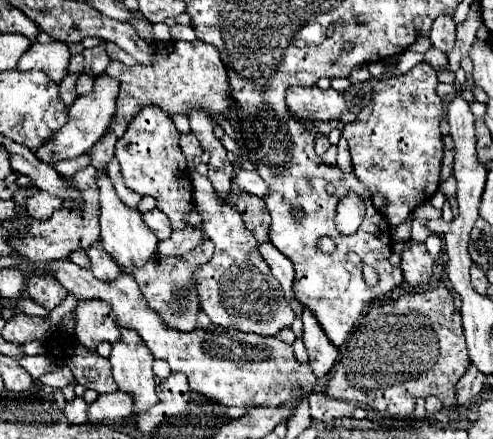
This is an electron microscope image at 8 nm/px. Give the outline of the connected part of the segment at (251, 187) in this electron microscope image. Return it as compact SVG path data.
M236 170L234 182L242 192L248 192L248 194L264 196L268 192L268 184L254 170Z

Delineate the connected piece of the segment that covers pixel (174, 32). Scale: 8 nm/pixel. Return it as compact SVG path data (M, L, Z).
M176 24L176 26L170 28L170 36L172 36L174 42L180 42L180 40L192 42L192 40L196 40L196 32L194 32L192 26L178 26Z

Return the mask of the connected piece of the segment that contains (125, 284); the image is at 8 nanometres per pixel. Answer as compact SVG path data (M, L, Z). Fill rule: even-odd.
M50 262L48 270L52 276L70 292L82 300L100 298L110 304L118 324L136 330L154 358L162 358L172 370L180 370L188 376L190 388L222 406L282 406L294 402L302 396L310 396L316 386L316 376L308 364L298 364L292 346L280 342L278 338L266 338L258 334L242 334L238 330L194 330L178 332L160 322L160 316L148 308L134 276L120 274L114 282L100 282L90 270L64 262Z

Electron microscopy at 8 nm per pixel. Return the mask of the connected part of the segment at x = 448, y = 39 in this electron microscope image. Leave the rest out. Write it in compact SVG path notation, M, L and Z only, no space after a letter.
M438 16L430 30L430 42L434 48L444 50L444 54L450 54L454 46L454 34L456 34L456 26L452 16Z

